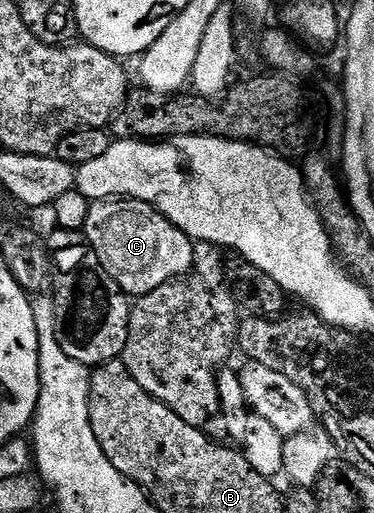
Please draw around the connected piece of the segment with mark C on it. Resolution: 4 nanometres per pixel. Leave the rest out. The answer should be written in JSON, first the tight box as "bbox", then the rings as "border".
{"bbox":[83,200,194,296],"border":[[[97,200],[92,203],[87,212],[87,224],[83,231],[85,241],[99,256],[99,264],[119,284],[119,288],[126,296],[140,296],[155,292],[168,282],[184,279],[194,269],[193,257],[194,241],[188,238],[175,224],[171,224],[151,204],[136,200]]]}

